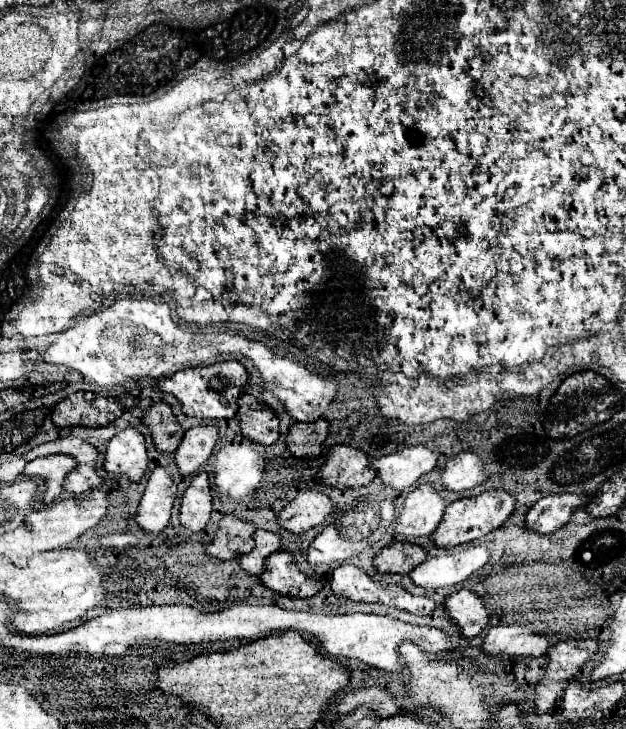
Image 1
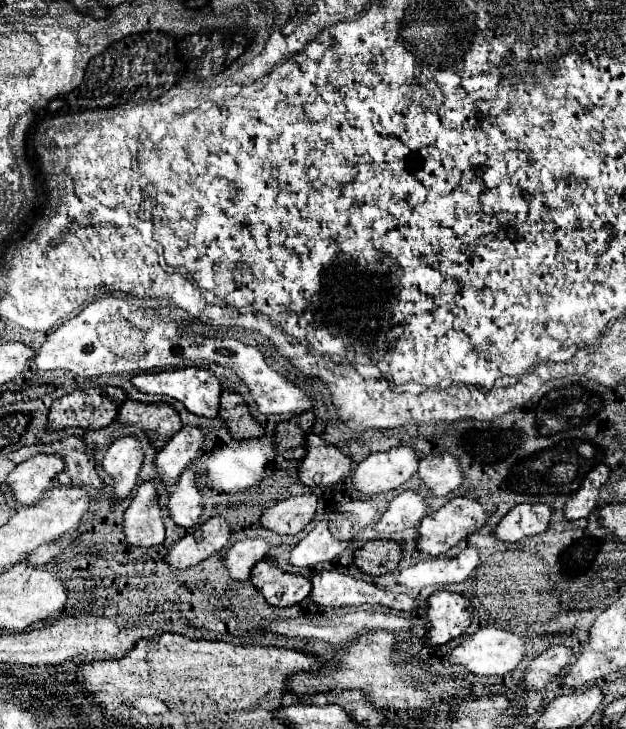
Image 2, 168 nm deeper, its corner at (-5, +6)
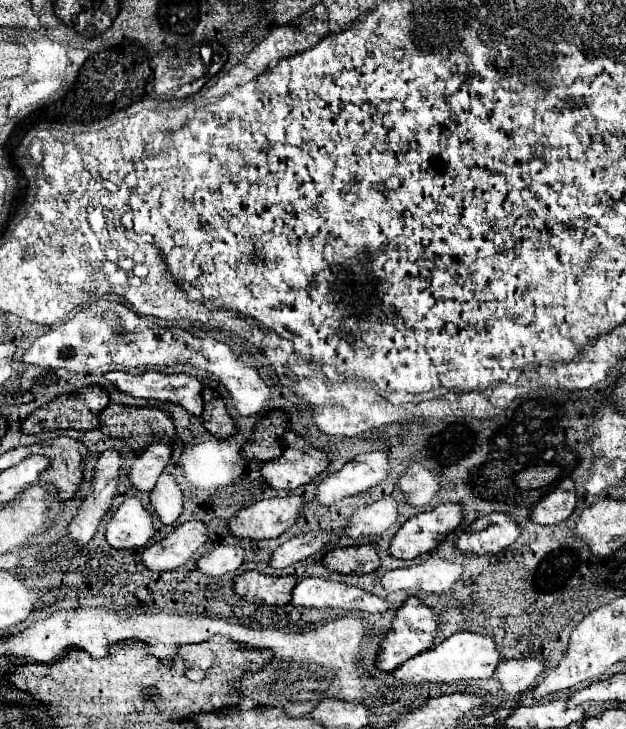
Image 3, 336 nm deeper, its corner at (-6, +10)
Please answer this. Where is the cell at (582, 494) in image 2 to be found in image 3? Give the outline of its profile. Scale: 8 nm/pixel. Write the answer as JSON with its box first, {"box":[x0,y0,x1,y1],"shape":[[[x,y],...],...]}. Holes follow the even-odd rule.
{"box":[532,490,578,524],"shape":[[[554,490],[546,498],[542,498],[534,510],[532,520],[538,524],[558,524],[570,518],[570,514],[576,510],[578,496],[574,490]]]}

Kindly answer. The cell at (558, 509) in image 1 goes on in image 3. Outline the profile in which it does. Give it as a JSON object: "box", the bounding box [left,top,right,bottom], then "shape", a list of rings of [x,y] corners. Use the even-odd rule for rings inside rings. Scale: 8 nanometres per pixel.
{"box":[456,514,520,554],"shape":[[[486,514],[460,534],[456,546],[466,554],[496,554],[504,546],[516,542],[520,532],[520,522],[516,522],[510,514]]]}

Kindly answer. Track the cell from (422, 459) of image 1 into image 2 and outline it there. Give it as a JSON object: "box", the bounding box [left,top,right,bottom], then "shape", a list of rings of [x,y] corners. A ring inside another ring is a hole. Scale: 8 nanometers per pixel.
{"box":[351,448,419,494],"shape":[[[391,448],[367,456],[353,472],[351,486],[361,494],[381,494],[399,488],[419,466],[419,456],[411,448]]]}

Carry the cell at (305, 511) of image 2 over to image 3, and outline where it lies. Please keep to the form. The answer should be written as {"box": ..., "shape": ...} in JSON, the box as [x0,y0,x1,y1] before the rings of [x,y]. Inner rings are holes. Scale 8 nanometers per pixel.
{"box":[228,494,306,538],"shape":[[[294,494],[260,500],[240,510],[228,528],[238,538],[280,538],[300,518],[304,506],[306,500]]]}

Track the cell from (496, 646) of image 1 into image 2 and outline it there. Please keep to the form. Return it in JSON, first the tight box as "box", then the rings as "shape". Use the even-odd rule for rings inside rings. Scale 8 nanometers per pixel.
{"box":[449,626,527,676],"shape":[[[485,626],[479,628],[469,640],[465,640],[463,644],[451,650],[449,664],[463,666],[469,674],[477,674],[477,676],[505,676],[525,660],[525,652],[527,652],[527,644],[523,642],[523,638],[497,626]]]}

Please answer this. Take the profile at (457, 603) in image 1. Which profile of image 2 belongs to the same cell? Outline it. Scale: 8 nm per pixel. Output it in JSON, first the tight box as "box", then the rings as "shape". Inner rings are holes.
{"box":[425,592,473,646],"shape":[[[433,592],[427,598],[427,642],[425,646],[441,646],[459,638],[471,624],[473,606],[465,596],[453,592]]]}

